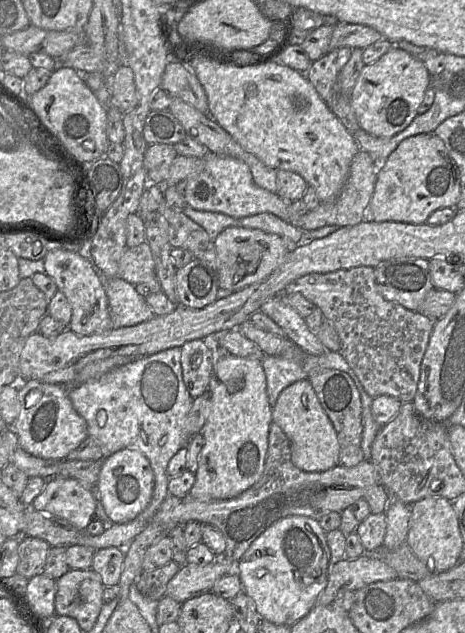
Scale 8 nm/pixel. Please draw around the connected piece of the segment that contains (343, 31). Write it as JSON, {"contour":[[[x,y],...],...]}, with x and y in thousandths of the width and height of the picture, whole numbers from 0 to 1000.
{"contour":[[[725,36],[708,68],[708,81],[735,74],[783,77],[822,62],[806,46],[772,38]]]}

